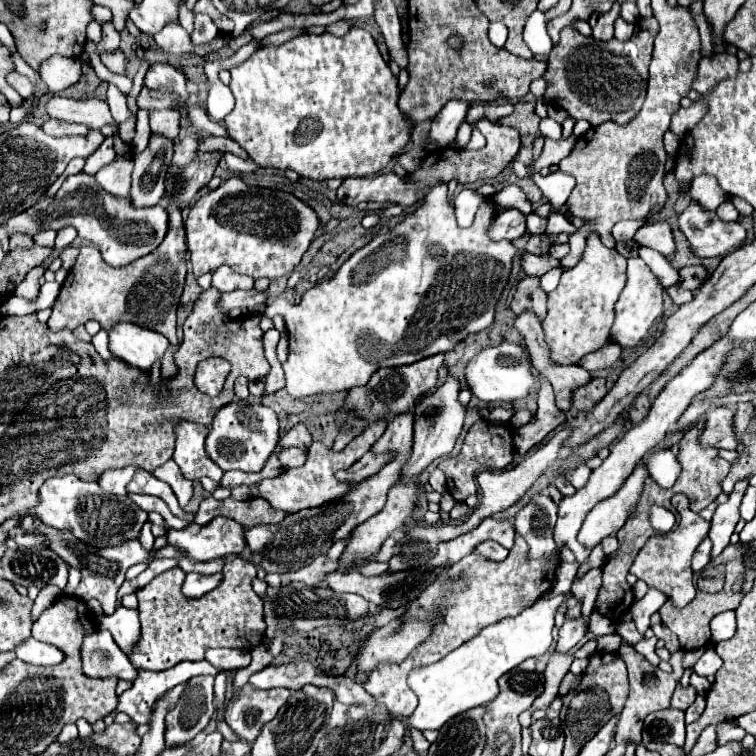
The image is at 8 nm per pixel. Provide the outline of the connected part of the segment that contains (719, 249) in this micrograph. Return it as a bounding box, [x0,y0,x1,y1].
[680,200,746,256]

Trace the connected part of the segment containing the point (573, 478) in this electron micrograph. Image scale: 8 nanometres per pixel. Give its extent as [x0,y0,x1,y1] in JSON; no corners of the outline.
[568,466,592,488]

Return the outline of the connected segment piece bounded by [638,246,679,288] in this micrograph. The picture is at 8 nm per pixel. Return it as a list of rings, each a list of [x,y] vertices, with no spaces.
[[[642,246],[639,247],[638,255],[646,262],[664,288],[678,283],[678,271],[658,251]]]

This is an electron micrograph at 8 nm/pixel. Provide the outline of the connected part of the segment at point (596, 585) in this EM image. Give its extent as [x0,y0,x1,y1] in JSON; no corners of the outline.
[572,568,602,633]

